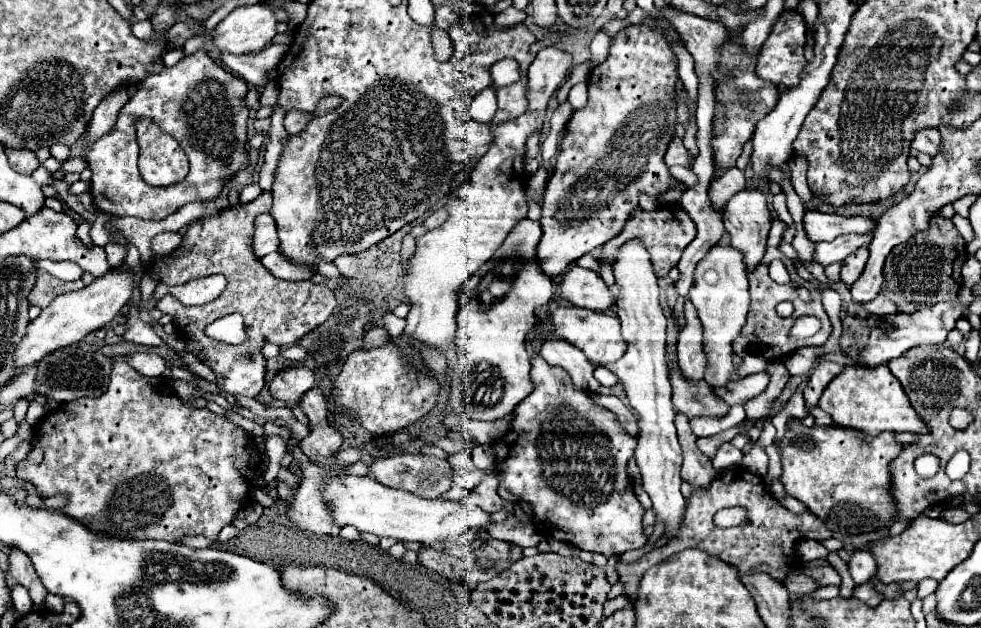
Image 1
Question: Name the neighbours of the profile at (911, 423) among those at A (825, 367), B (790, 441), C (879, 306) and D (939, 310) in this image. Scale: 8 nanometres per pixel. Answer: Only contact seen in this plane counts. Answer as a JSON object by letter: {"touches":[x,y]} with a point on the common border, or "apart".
{"A":{"touches":[827,385]},"B":{"touches":[861,432]},"C":"apart","D":{"touches":[873,368]}}

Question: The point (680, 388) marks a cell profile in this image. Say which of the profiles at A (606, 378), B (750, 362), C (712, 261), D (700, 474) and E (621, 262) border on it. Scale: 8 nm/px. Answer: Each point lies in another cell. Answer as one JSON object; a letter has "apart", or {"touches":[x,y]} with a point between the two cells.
{"A":"apart","B":"apart","C":{"touches":[708,383]},"D":{"touches":[683,413]},"E":{"touches":[672,393]}}

